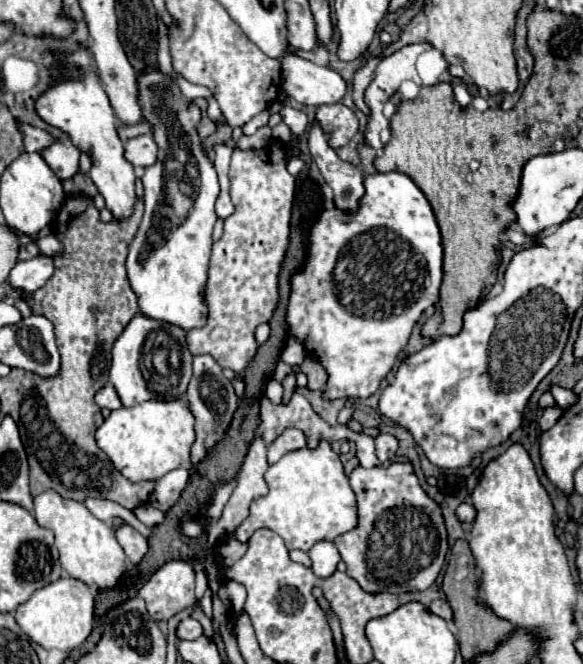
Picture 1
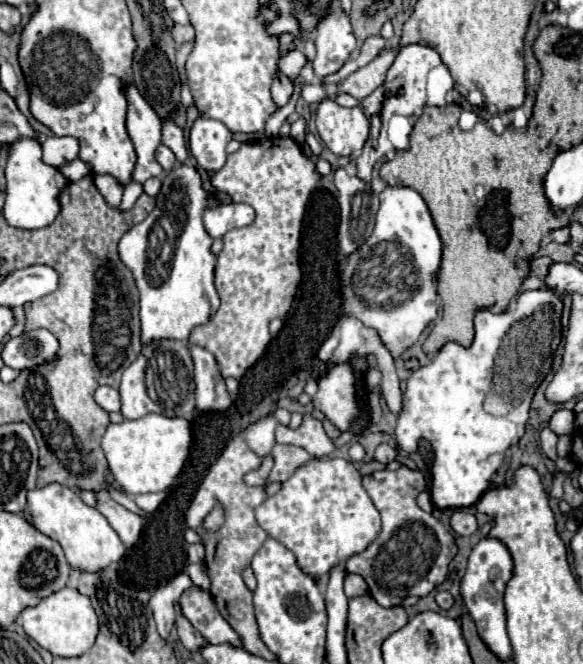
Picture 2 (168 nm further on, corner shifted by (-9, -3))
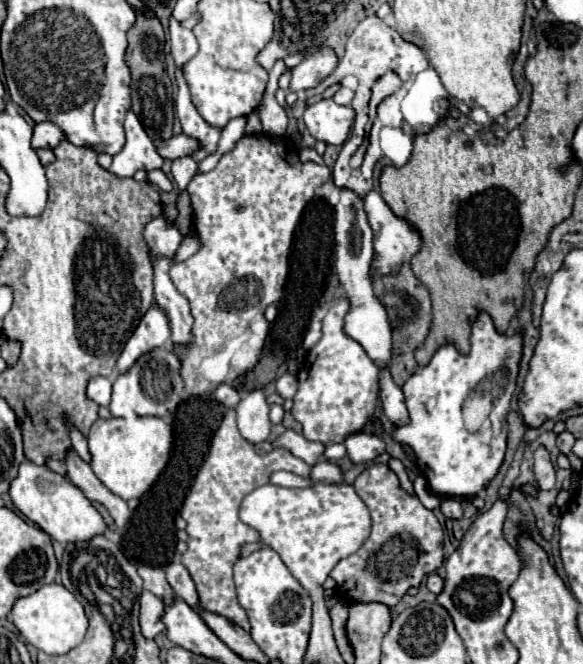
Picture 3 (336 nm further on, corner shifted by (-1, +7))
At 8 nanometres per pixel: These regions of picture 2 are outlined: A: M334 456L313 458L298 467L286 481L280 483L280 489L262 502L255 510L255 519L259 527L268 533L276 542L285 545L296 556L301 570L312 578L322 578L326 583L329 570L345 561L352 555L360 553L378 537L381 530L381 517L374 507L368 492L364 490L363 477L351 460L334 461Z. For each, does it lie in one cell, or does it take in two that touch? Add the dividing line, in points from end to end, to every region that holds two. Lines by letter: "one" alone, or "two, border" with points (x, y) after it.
A: one

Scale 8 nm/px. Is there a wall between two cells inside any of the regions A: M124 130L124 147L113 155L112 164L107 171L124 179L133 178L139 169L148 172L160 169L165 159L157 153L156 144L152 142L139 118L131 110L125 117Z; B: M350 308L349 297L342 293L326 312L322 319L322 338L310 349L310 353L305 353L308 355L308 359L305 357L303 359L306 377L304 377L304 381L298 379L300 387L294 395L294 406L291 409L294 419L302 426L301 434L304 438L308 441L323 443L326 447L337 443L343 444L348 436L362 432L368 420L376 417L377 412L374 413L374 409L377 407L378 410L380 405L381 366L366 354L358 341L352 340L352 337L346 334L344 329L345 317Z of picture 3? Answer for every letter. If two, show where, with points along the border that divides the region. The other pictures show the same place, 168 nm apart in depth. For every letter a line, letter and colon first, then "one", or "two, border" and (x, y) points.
A: one
B: one

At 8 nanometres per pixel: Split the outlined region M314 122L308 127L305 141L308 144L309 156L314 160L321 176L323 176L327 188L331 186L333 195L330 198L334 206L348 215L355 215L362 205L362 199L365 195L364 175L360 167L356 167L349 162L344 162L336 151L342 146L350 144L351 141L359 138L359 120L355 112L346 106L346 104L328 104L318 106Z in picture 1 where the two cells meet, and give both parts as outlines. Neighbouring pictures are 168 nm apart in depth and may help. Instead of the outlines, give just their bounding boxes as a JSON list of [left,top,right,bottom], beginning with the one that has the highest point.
[[314,104,359,150],[305,122,366,215]]

